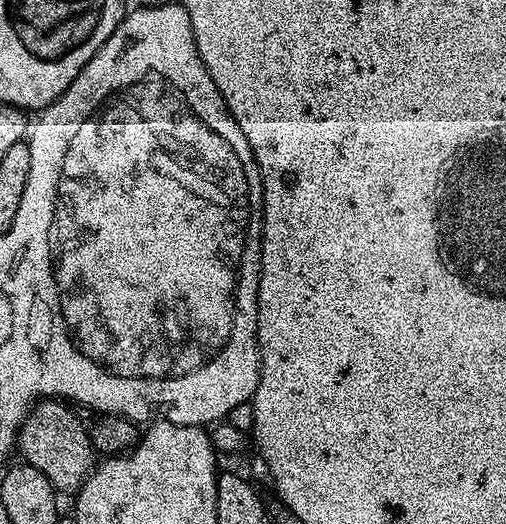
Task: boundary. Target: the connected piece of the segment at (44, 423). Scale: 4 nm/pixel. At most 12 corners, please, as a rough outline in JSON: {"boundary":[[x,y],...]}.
{"boundary":[[65,402],[30,408],[16,447],[59,492],[96,463],[87,424]]}

